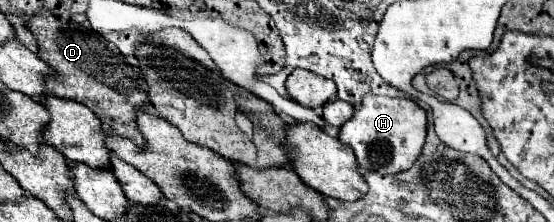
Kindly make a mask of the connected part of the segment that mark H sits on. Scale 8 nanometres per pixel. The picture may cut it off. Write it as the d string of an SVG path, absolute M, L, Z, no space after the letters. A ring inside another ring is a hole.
M365 95L353 117L341 125L339 139L353 147L361 169L377 173L399 173L413 167L423 149L425 131L425 111L415 101Z

